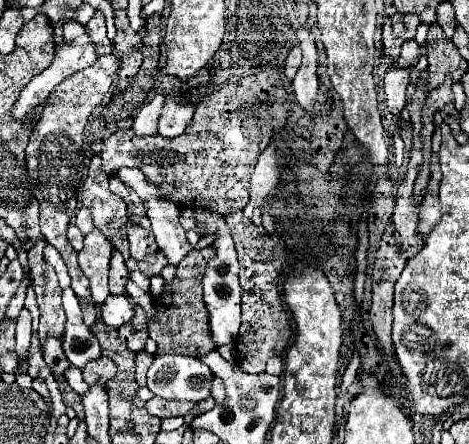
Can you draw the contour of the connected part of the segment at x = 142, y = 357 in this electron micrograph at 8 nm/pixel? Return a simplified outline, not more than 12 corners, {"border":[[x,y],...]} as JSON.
{"border":[[146,350],[136,354],[136,380],[146,386],[146,372],[154,356]]}

